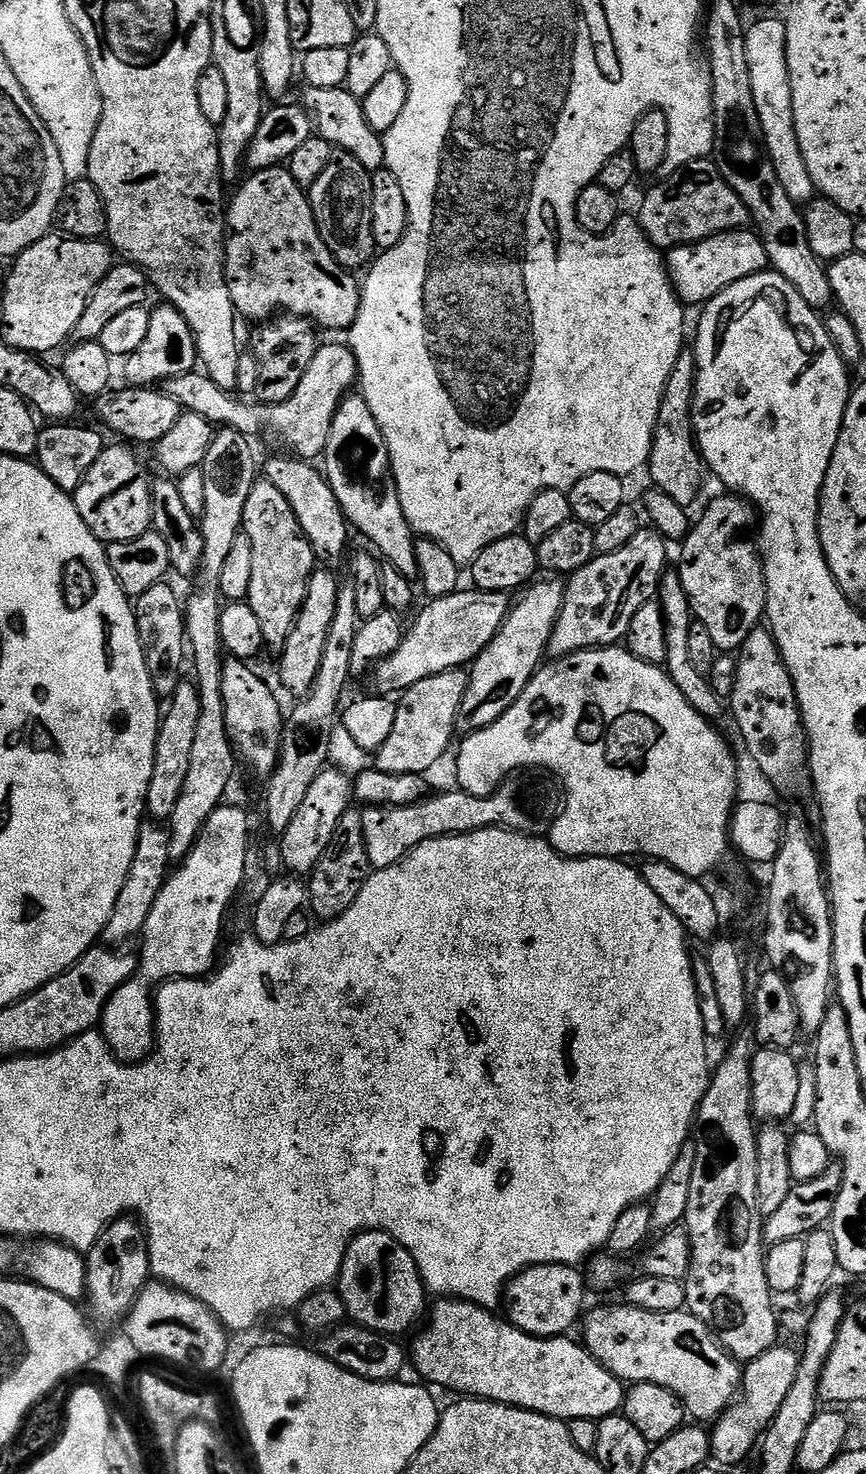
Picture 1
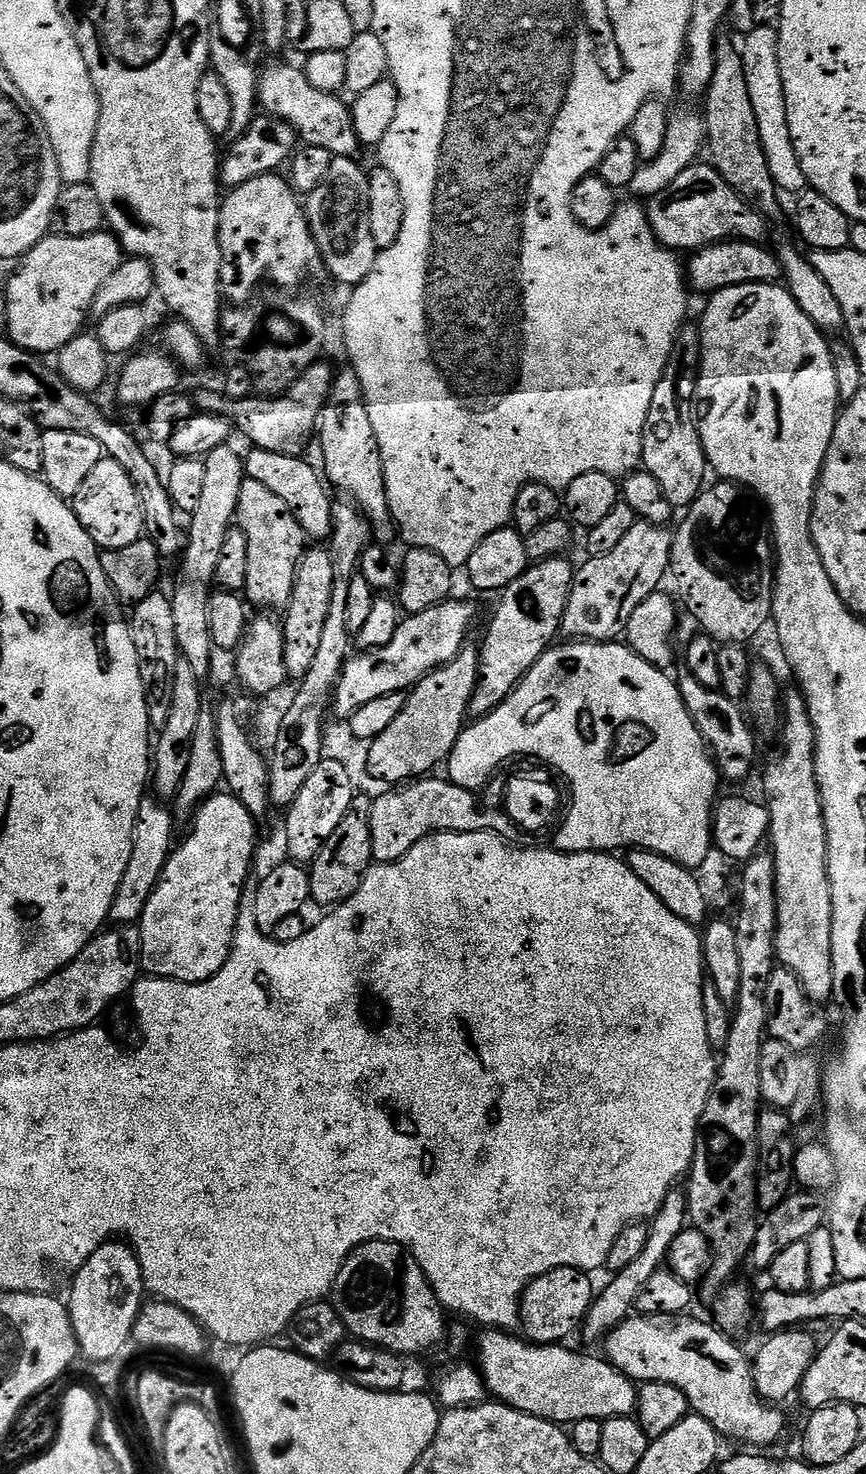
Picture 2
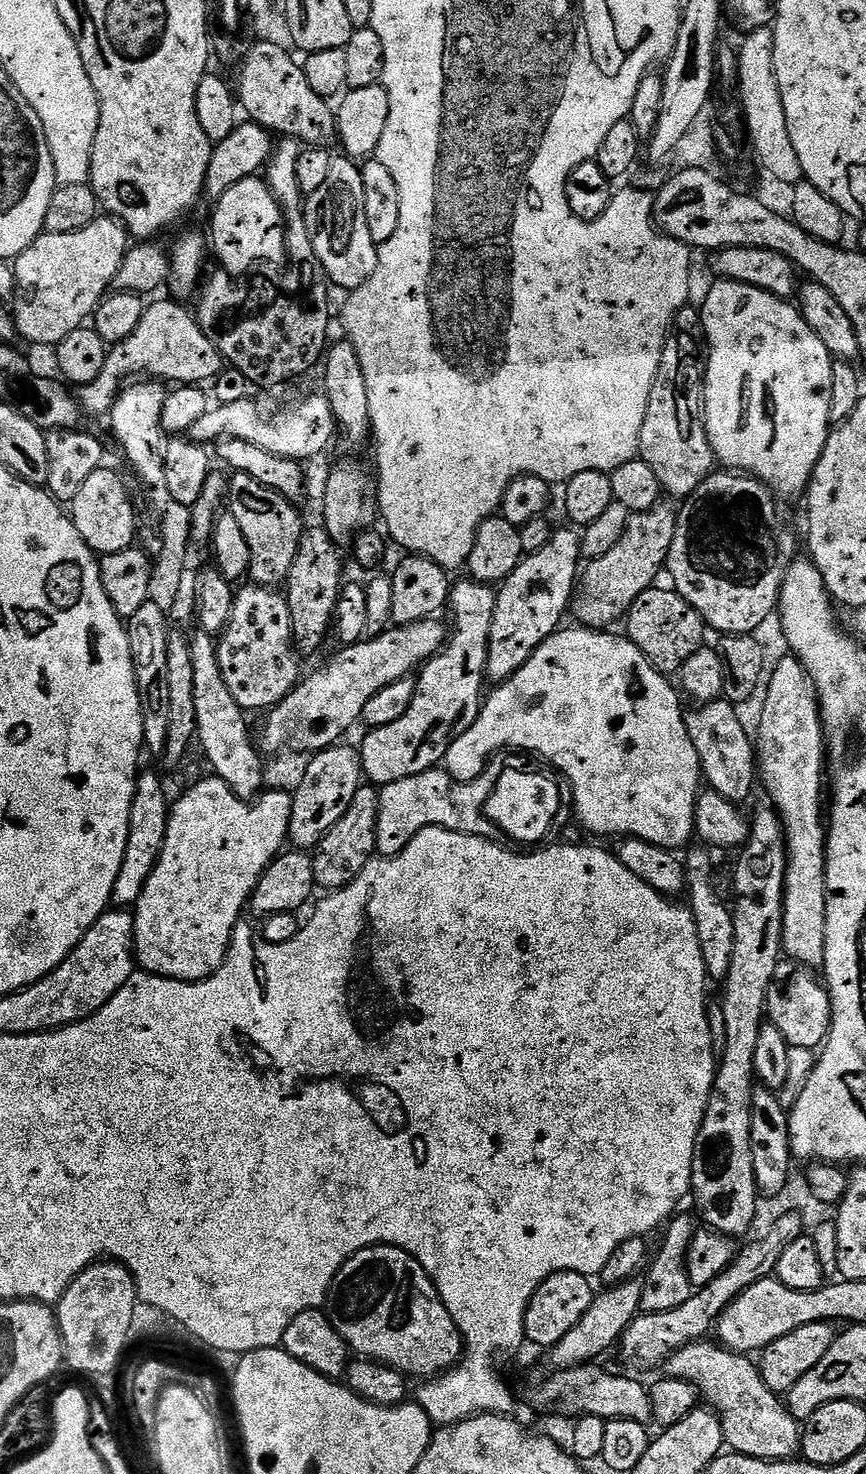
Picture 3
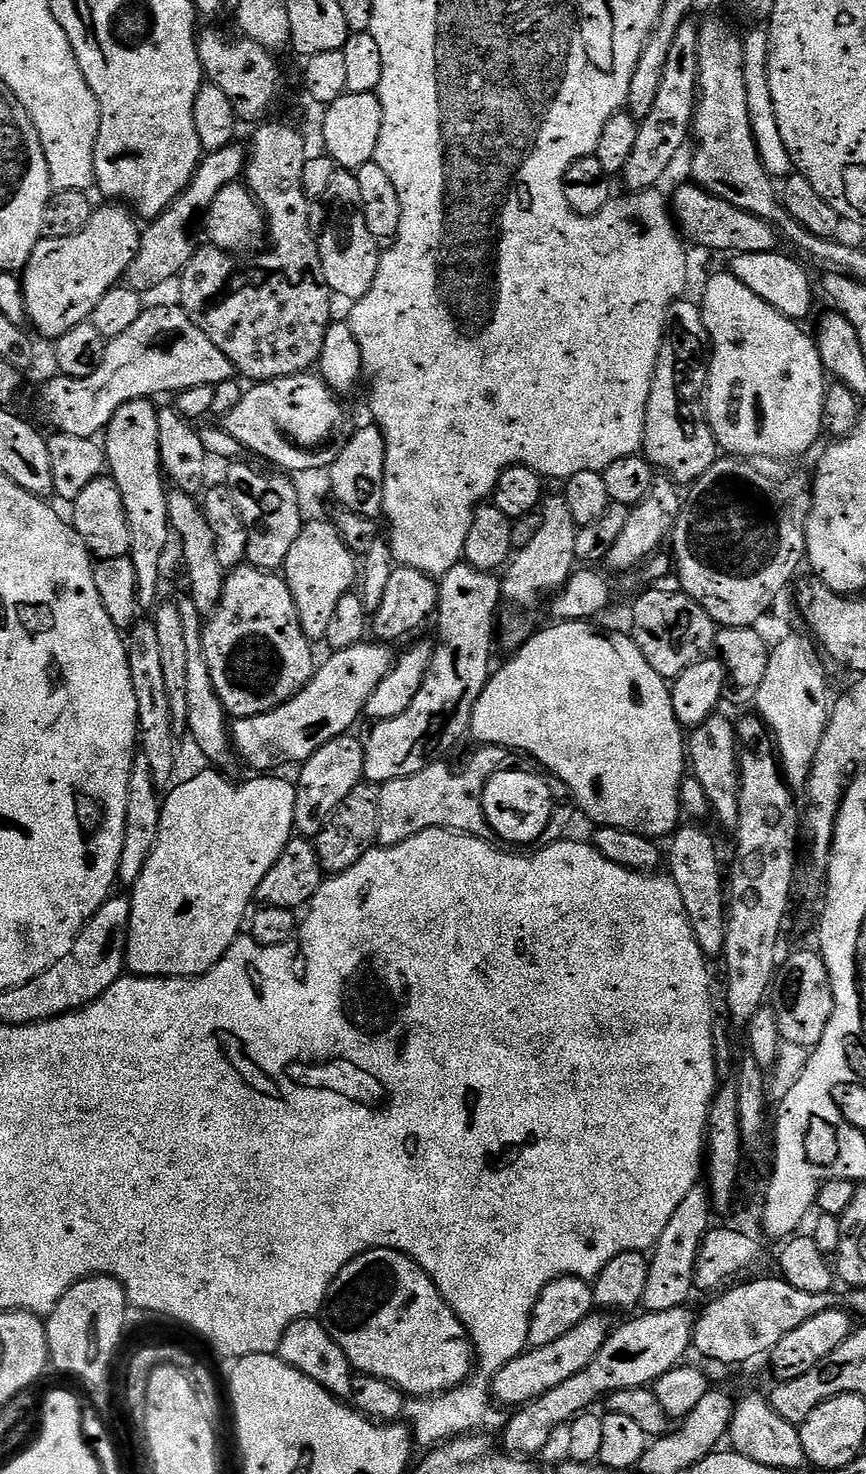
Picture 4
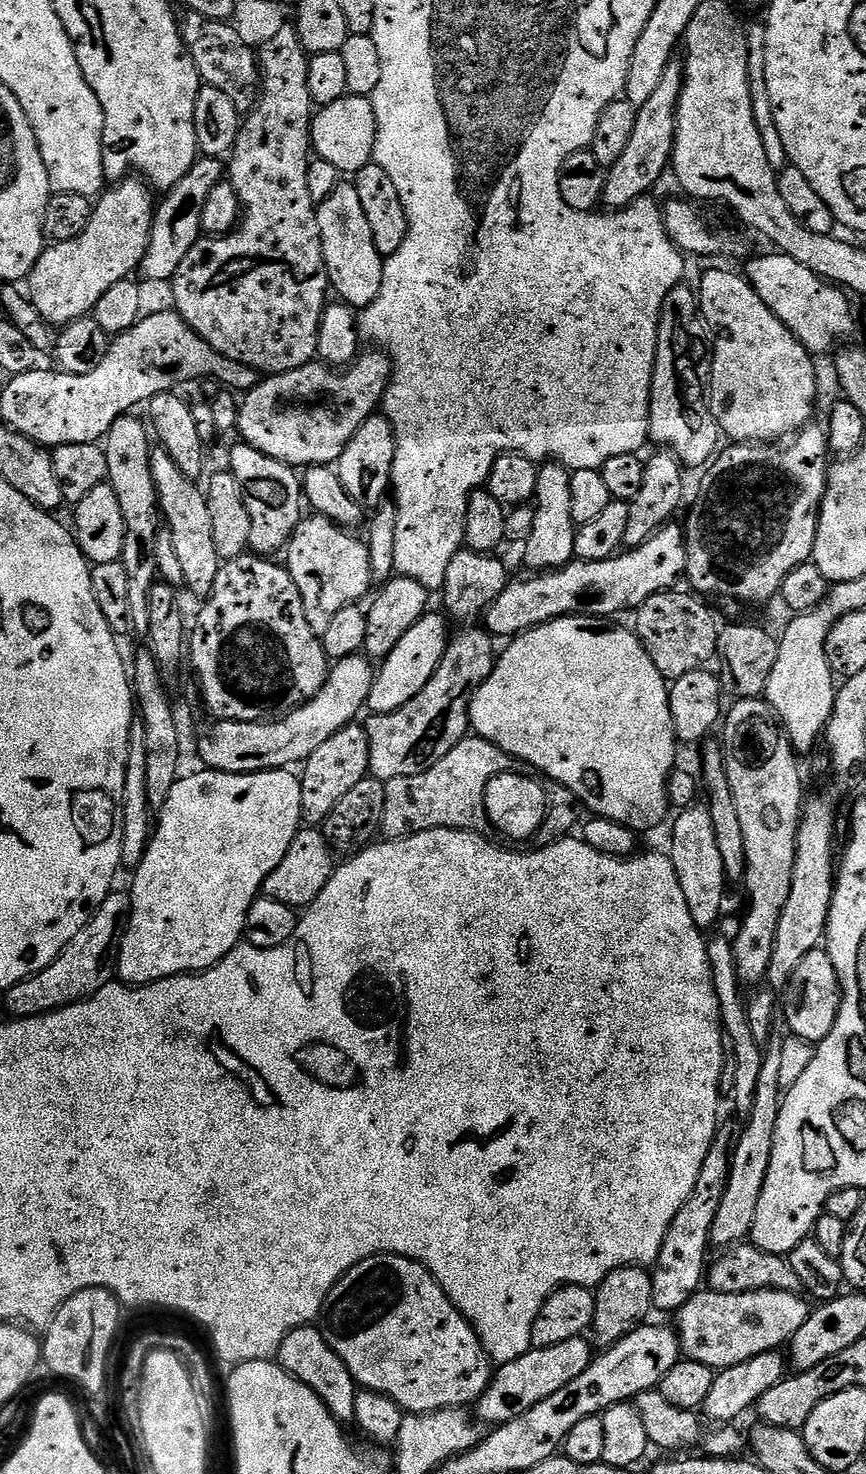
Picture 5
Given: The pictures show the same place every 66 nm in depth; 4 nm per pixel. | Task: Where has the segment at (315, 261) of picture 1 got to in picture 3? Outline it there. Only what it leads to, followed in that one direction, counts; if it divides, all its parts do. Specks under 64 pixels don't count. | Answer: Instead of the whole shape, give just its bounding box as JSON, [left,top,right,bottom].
[210,175,288,278]

